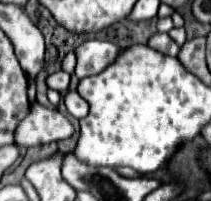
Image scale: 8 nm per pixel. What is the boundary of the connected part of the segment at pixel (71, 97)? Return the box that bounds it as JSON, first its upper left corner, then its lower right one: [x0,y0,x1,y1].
[64,90,88,120]

